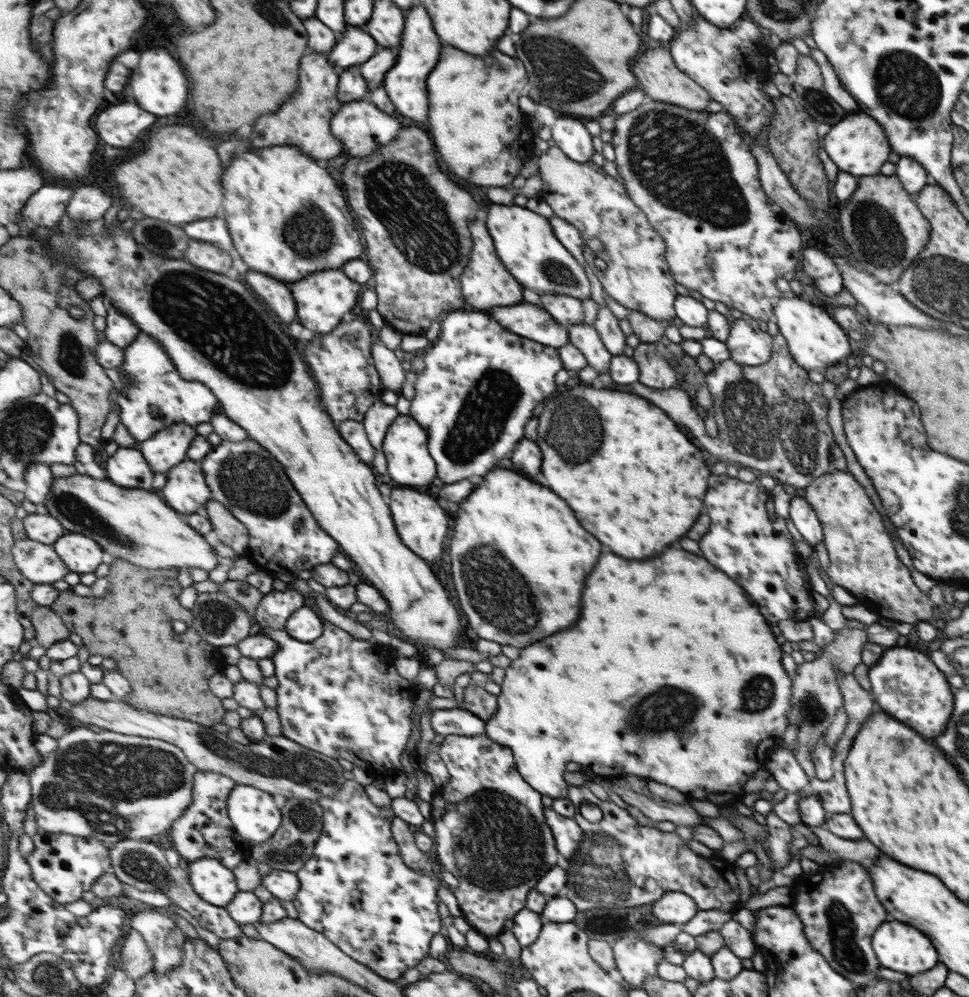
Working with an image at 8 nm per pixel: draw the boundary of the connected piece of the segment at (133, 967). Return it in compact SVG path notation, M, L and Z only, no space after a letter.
M137 929L131 930L121 948L122 970L137 981L154 970L155 956L145 945L145 936Z

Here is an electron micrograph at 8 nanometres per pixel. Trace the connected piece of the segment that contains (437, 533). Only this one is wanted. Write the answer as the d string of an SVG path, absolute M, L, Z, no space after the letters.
M391 490L389 508L400 540L423 560L435 562L439 558L439 552L445 546L443 540L447 536L447 516L435 504L435 500L415 490Z

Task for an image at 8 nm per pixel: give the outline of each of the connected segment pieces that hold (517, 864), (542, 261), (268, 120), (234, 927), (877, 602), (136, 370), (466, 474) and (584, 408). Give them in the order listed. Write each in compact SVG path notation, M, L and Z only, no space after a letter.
M485 735L469 738L447 736L438 744L437 753L447 768L449 778L439 788L437 796L433 794L430 800L429 820L433 823L435 831L435 854L455 856L455 866L459 874L469 880L469 884L503 896L503 906L497 906L499 918L485 918L485 922L477 922L477 918L461 918L465 927L479 932L486 938L497 936L503 928L503 920L524 909L528 892L551 867L555 867L555 860L560 859L557 858L555 838L544 820L541 794L519 774L512 750L491 741Z
M493 204L485 216L489 220L489 237L492 238L496 255L508 274L517 280L517 284L539 294L557 294L589 299L589 280L573 255L556 240L544 217L519 206Z
M309 54L301 60L301 80L293 98L285 100L279 112L261 116L251 136L251 148L269 148L269 146L299 146L301 152L313 156L315 160L325 162L343 154L343 142L333 136L332 120L337 111L341 110L340 100L340 69L329 62L328 54Z
M123 840L117 846L111 847L111 860L115 874L124 882L143 892L161 890L175 907L180 907L190 913L203 928L213 932L219 939L233 940L245 934L244 929L229 914L226 907L219 907L207 902L197 894L187 864L180 863L171 866L165 858L165 849L157 842L143 840Z
M847 470L817 476L804 488L803 498L821 522L823 544L829 554L829 568L825 573L833 585L843 587L853 596L857 594L857 604L883 618L915 624L931 616L929 600L917 590L909 570L897 560L877 510Z
M141 331L136 340L124 350L124 354L126 356L123 364L116 370L119 374L127 373L135 386L121 391L116 402L121 410L120 422L138 441L137 445L173 424L197 426L201 422L211 422L211 416L215 414L219 402L217 396L203 382L182 377L177 365L157 337Z
M456 309L453 312L447 313L445 319L439 321L440 333L439 336L432 342L429 349L422 352L424 362L423 370L416 375L414 382L413 398L409 401L409 416L423 428L427 434L427 450L429 456L435 462L436 477L443 483L455 483L463 479L478 479L489 471L493 470L493 466L497 464L497 460L501 460L505 454L509 454L517 440L523 438L523 426L531 416L531 410L535 408L537 402L541 402L545 396L549 396L555 390L555 372L559 370L559 358L555 348L542 346L541 344L526 340L525 337L517 336L517 333L509 332L502 325L497 324L487 312L479 310L462 310Z
M579 382L578 386L563 390L561 394L557 394L545 402L543 412L536 418L538 422L535 442L541 448L541 454L545 456L545 458L541 458L541 474L547 480L547 488L553 488L553 492L557 492L557 496L565 496L565 500L569 500L569 508L573 508L573 512L577 512L577 520L581 520L581 524L585 524L585 530L593 532L593 536L597 536L597 540L601 540L601 544L605 544L613 554L625 556L631 560L655 556L667 544L679 540L689 530L693 520L699 516L701 500L703 500L703 494L707 488L709 470L701 458L701 452L677 430L677 426L657 406L653 406L647 400L633 396L633 394L623 394L621 391L613 392L613 390L595 390L595 388L597 386L583 385Z

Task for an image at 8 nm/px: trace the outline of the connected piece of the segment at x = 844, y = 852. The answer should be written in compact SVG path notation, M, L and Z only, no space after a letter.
M806 826L811 833L818 838L818 841L827 851L833 851L844 860L855 861L856 863L866 864L873 861L877 855L881 855L880 850L867 842L865 838L859 840L845 840L831 835L823 826Z

